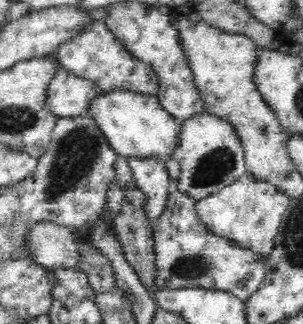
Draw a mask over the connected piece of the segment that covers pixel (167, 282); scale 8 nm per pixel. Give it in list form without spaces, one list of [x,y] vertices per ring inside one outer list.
[[[172,189],[165,202],[165,211],[155,221],[153,290],[203,289],[229,290],[245,301],[260,289],[265,279],[265,261],[233,242],[213,235],[201,224],[195,212],[195,200],[177,189]]]

